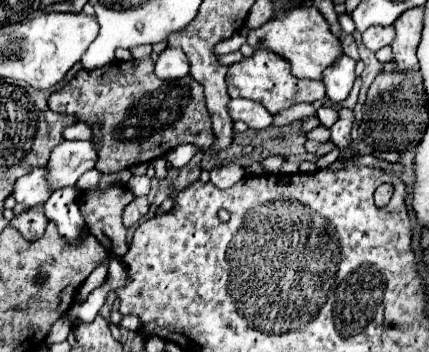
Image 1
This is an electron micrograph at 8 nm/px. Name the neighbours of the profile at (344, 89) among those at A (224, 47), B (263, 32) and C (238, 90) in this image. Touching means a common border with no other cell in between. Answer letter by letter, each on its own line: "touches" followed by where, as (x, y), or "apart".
A: apart
B: touches (329, 66)
C: touches (325, 86)

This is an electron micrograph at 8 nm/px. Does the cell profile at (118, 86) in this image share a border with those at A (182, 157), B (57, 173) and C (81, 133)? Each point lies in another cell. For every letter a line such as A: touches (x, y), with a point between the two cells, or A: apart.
A: touches (186, 143)
B: touches (97, 152)
C: touches (89, 125)

